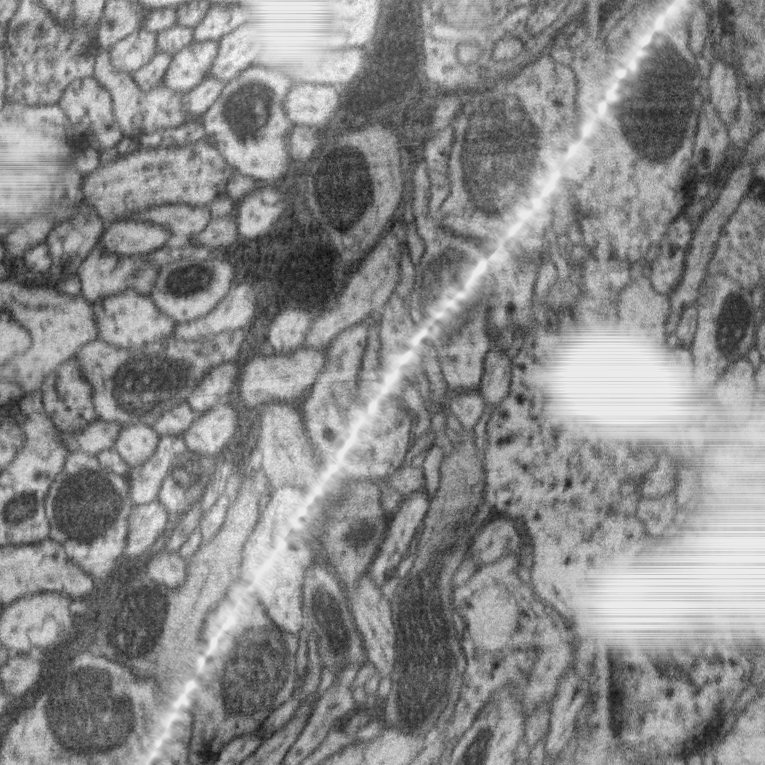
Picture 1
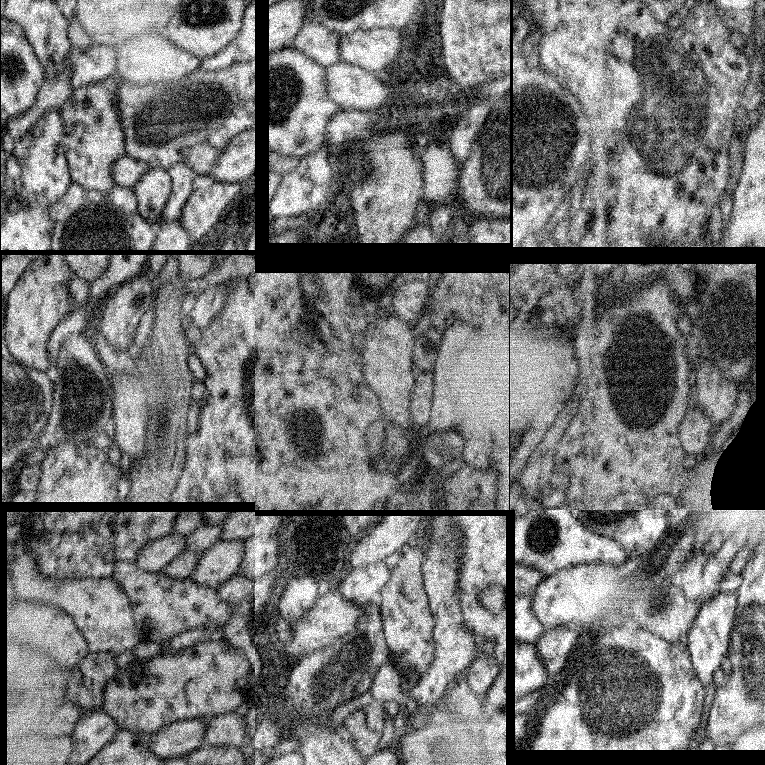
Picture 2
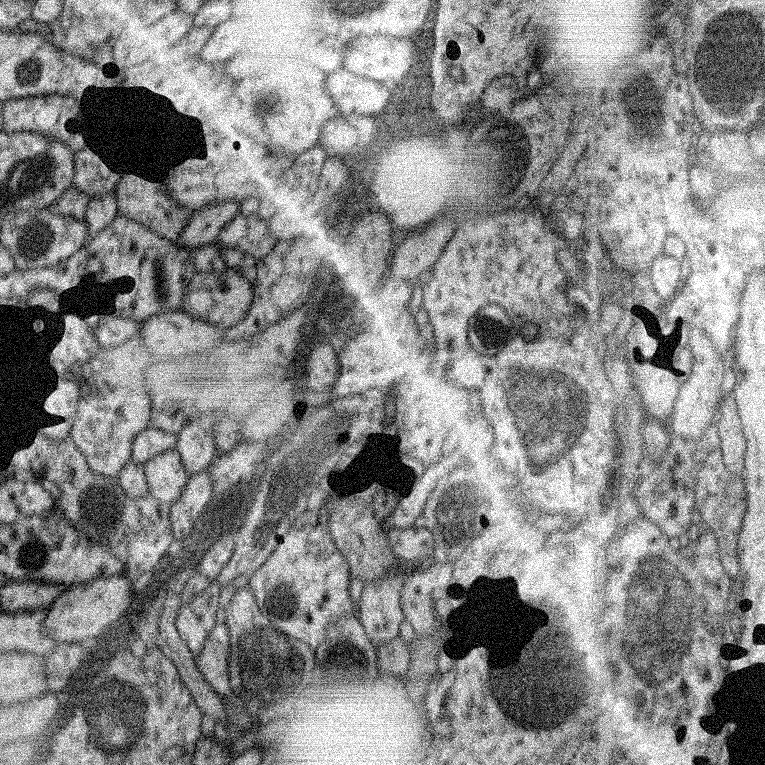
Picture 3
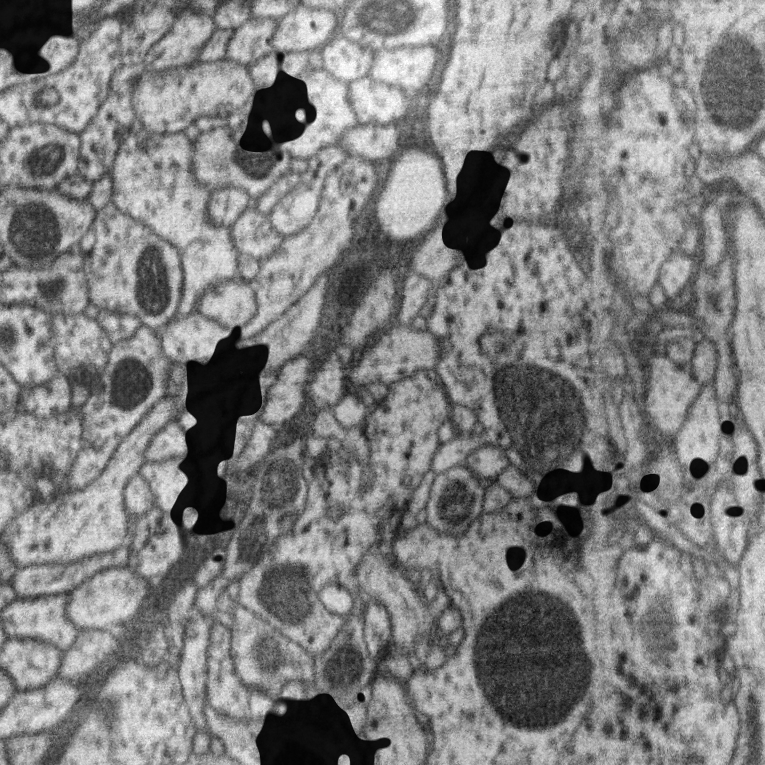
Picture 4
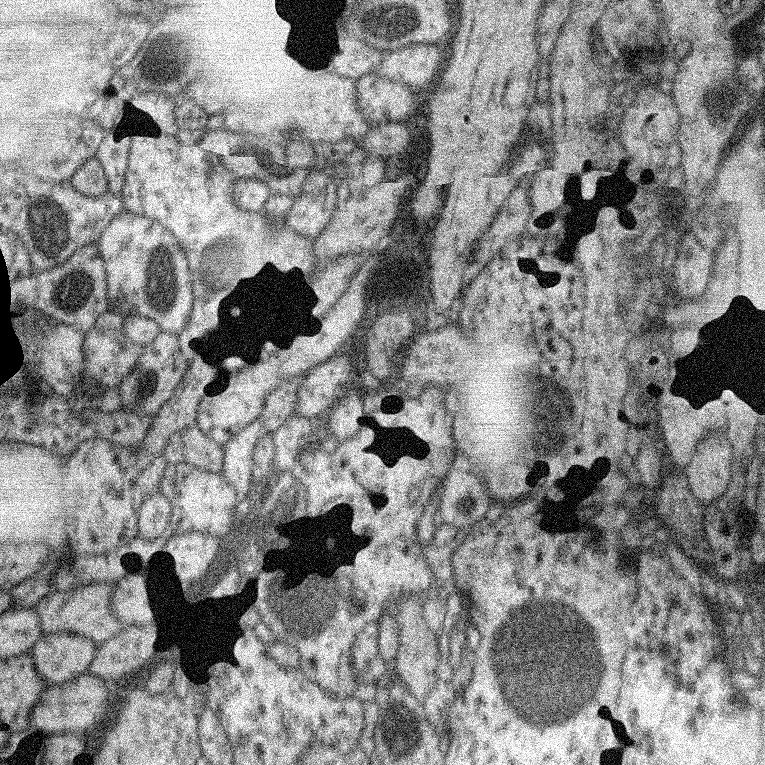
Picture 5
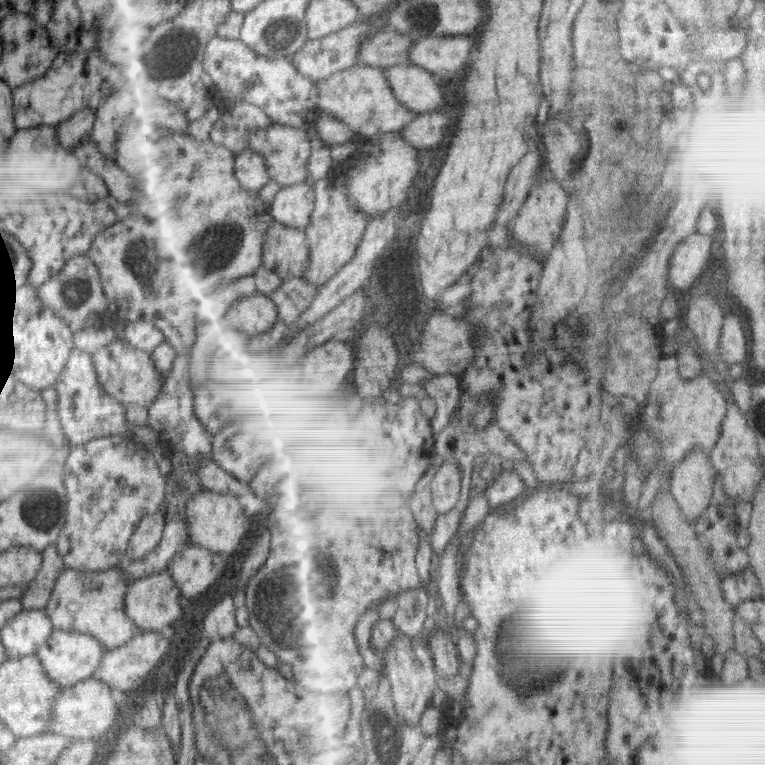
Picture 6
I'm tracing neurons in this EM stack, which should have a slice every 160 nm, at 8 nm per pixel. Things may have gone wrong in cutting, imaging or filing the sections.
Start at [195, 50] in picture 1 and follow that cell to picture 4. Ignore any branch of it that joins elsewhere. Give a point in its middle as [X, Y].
[252, 40]

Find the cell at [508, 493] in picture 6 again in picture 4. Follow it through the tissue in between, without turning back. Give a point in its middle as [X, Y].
[488, 462]

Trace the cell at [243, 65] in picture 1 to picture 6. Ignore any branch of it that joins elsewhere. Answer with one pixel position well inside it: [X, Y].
[330, 13]

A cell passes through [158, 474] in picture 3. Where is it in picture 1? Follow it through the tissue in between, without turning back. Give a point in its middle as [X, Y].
[136, 444]

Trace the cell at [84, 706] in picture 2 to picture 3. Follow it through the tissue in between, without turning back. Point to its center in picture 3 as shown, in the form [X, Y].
[97, 170]

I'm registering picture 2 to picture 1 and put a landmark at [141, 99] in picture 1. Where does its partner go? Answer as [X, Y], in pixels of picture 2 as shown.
[152, 604]

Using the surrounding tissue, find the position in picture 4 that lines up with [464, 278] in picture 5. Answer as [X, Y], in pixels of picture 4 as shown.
[451, 276]

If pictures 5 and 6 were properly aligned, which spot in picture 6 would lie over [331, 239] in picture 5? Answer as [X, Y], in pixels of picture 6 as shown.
[315, 227]

